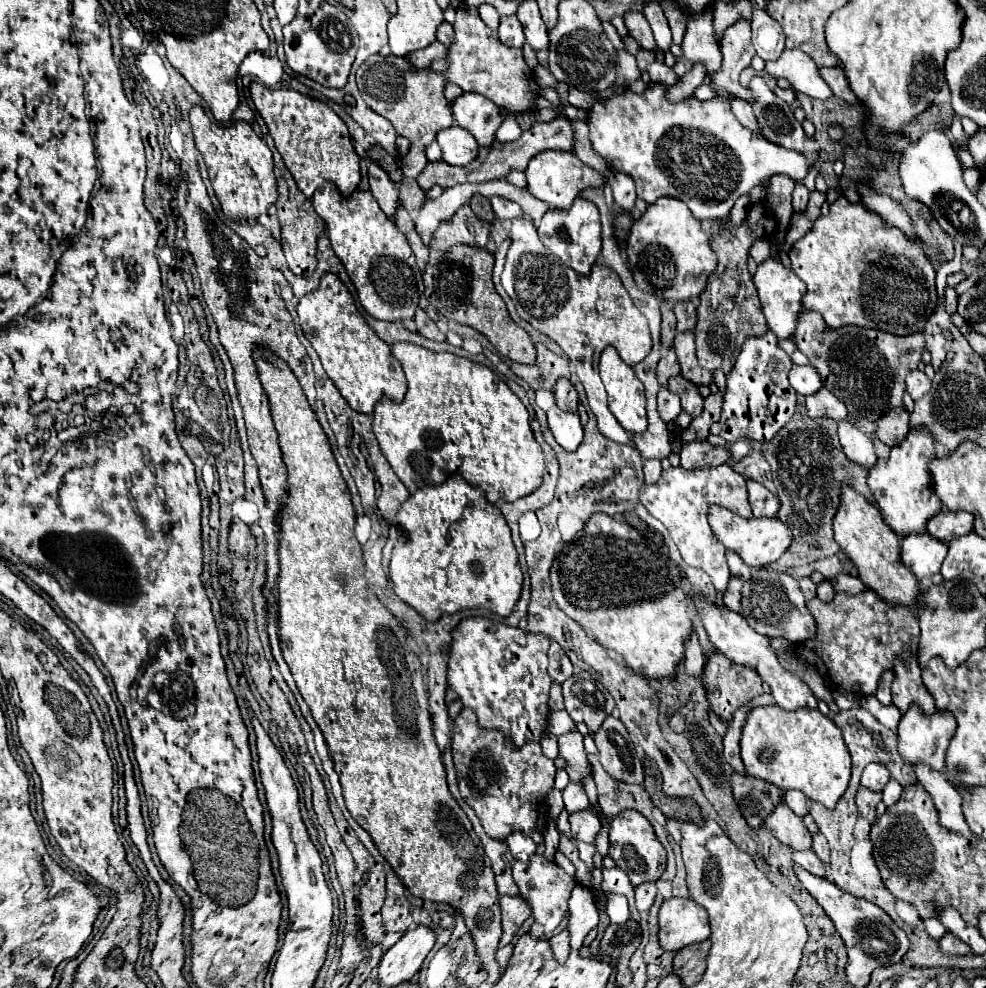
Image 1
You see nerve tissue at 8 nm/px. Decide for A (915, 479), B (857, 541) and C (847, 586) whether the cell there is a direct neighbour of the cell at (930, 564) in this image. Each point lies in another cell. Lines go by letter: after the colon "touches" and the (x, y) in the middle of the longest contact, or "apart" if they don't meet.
A: touches (913, 533)
B: touches (905, 565)
C: apart

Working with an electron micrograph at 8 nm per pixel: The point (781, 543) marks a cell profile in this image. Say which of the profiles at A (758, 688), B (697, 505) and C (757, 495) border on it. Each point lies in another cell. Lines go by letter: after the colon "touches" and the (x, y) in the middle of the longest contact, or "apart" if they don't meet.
A: apart
B: touches (710, 525)
C: touches (764, 517)

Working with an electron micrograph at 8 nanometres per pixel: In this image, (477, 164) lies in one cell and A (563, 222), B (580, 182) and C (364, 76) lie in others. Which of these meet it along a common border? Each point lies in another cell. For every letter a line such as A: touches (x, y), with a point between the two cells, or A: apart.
A: apart
B: touches (543, 152)
C: touches (421, 170)

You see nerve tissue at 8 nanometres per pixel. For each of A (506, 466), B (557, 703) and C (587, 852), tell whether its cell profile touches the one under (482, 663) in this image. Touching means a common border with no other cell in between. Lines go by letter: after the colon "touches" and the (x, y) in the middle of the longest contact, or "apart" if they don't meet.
A: apart
B: touches (548, 697)
C: apart

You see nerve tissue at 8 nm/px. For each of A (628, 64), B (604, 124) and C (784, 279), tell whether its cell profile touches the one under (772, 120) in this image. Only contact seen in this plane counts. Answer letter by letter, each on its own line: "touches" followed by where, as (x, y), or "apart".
A: apart
B: touches (785, 147)
C: apart

